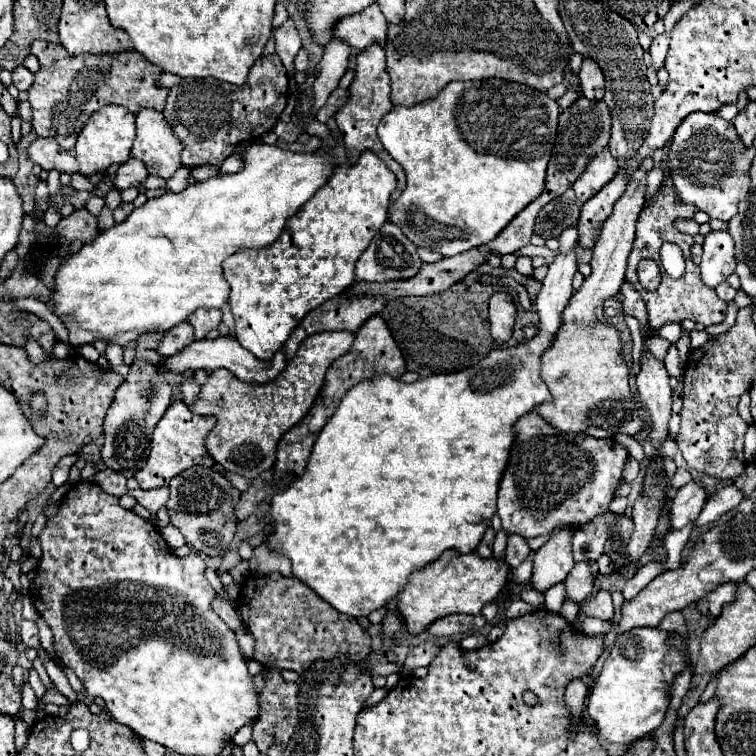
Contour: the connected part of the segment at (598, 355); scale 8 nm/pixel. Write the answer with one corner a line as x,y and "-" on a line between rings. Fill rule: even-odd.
639,168
601,228
599,240
593,248
591,276
571,296
569,306
563,310
561,330
541,356
541,378
553,400
539,404
535,412
561,432
583,432
593,438
611,438
613,434
633,436
645,426
639,402
629,388
629,370
619,356
619,332
609,326
603,316
603,302
615,296
625,280
627,256
635,238
635,222
645,206
645,184
647,172

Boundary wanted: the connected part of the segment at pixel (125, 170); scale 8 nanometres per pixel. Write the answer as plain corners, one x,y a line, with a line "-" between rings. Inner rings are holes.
129,158
125,164
119,166
113,184
115,184
119,190
131,188
131,186
139,188
139,186
143,186
143,182
145,182
147,176
149,176
149,172
147,172
145,164
143,164
141,160
137,160
137,158

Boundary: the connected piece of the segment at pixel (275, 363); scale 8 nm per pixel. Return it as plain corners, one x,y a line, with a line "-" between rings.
219,336
217,340
195,340
191,342
187,348
183,348
181,352
173,354
173,356
167,356
163,358
163,364
159,366
161,370
169,372
169,374
183,374
185,370
219,370
219,368
227,368
229,372
233,372
237,378
241,380
247,380
247,382
269,382
273,380
283,368
285,368
285,356
283,352
277,352
271,360
259,360
255,356
251,356
251,352
247,352
235,338
229,338
229,336

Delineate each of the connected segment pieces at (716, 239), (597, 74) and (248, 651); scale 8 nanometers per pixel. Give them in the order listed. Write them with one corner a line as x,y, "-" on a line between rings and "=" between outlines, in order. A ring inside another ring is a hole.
709,232
705,236
699,268
703,282
711,288
725,282
725,278
733,274
735,250
733,250
733,240
727,232
=
583,60
583,66
579,70
579,78
581,78
581,88
583,88
583,96
587,100
593,100
593,102
599,102
603,98
603,72
601,68
593,62
593,60
=
239,629
235,634
242,654
252,658
255,649
255,640
252,634
247,629

